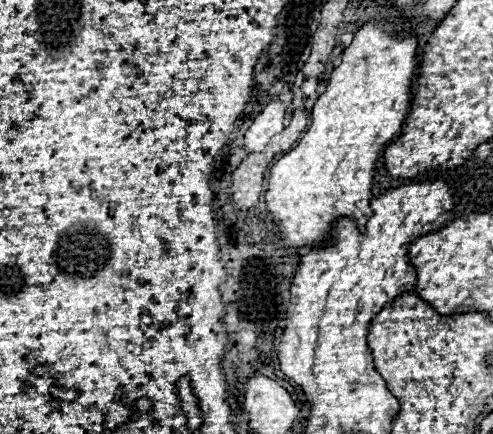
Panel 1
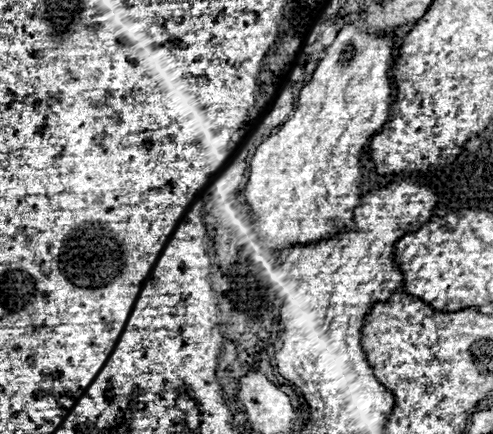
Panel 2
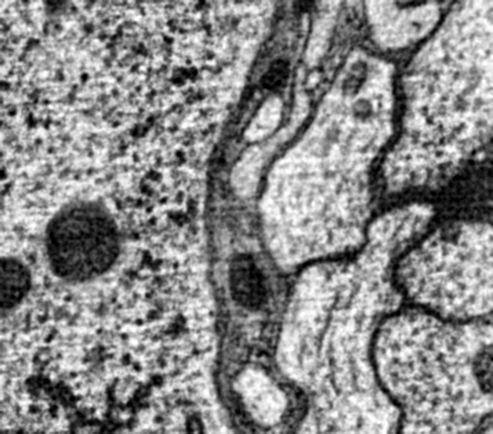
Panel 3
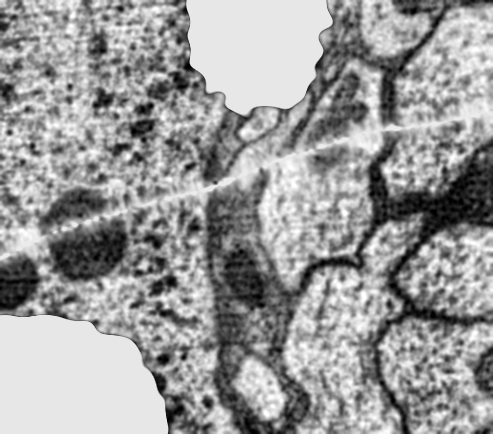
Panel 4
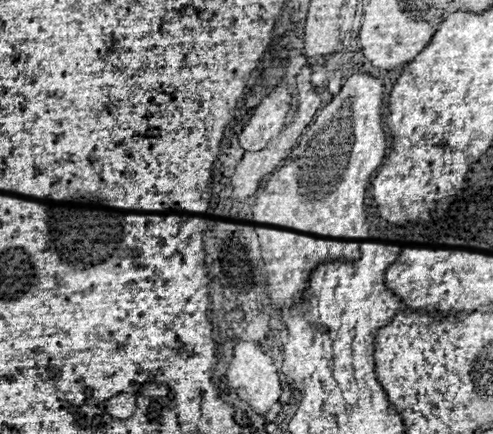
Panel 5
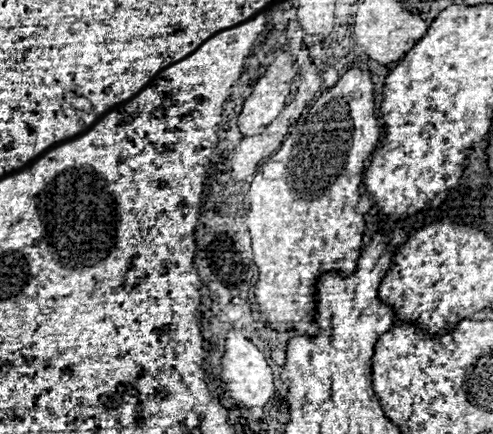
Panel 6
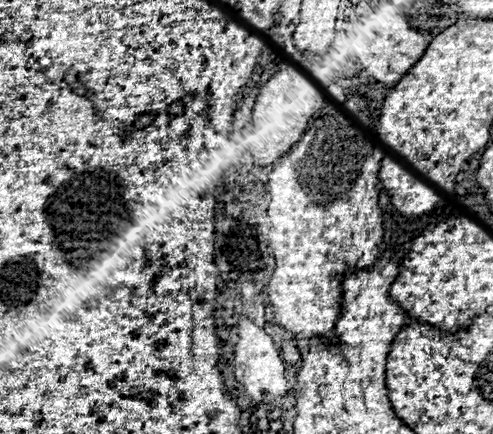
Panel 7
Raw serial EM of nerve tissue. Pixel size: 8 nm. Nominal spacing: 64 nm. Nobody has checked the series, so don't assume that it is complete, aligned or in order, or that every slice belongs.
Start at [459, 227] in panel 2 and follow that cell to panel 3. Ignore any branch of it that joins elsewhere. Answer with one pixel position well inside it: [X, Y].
[460, 271]

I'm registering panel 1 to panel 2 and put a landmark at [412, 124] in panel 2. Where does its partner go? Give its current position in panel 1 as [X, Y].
[423, 134]

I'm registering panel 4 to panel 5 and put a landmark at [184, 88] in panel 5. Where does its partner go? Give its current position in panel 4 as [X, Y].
[181, 81]

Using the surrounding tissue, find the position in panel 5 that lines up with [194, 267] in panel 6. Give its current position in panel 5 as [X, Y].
[202, 267]

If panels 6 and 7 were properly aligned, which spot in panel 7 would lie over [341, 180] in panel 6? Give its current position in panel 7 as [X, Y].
[362, 169]

